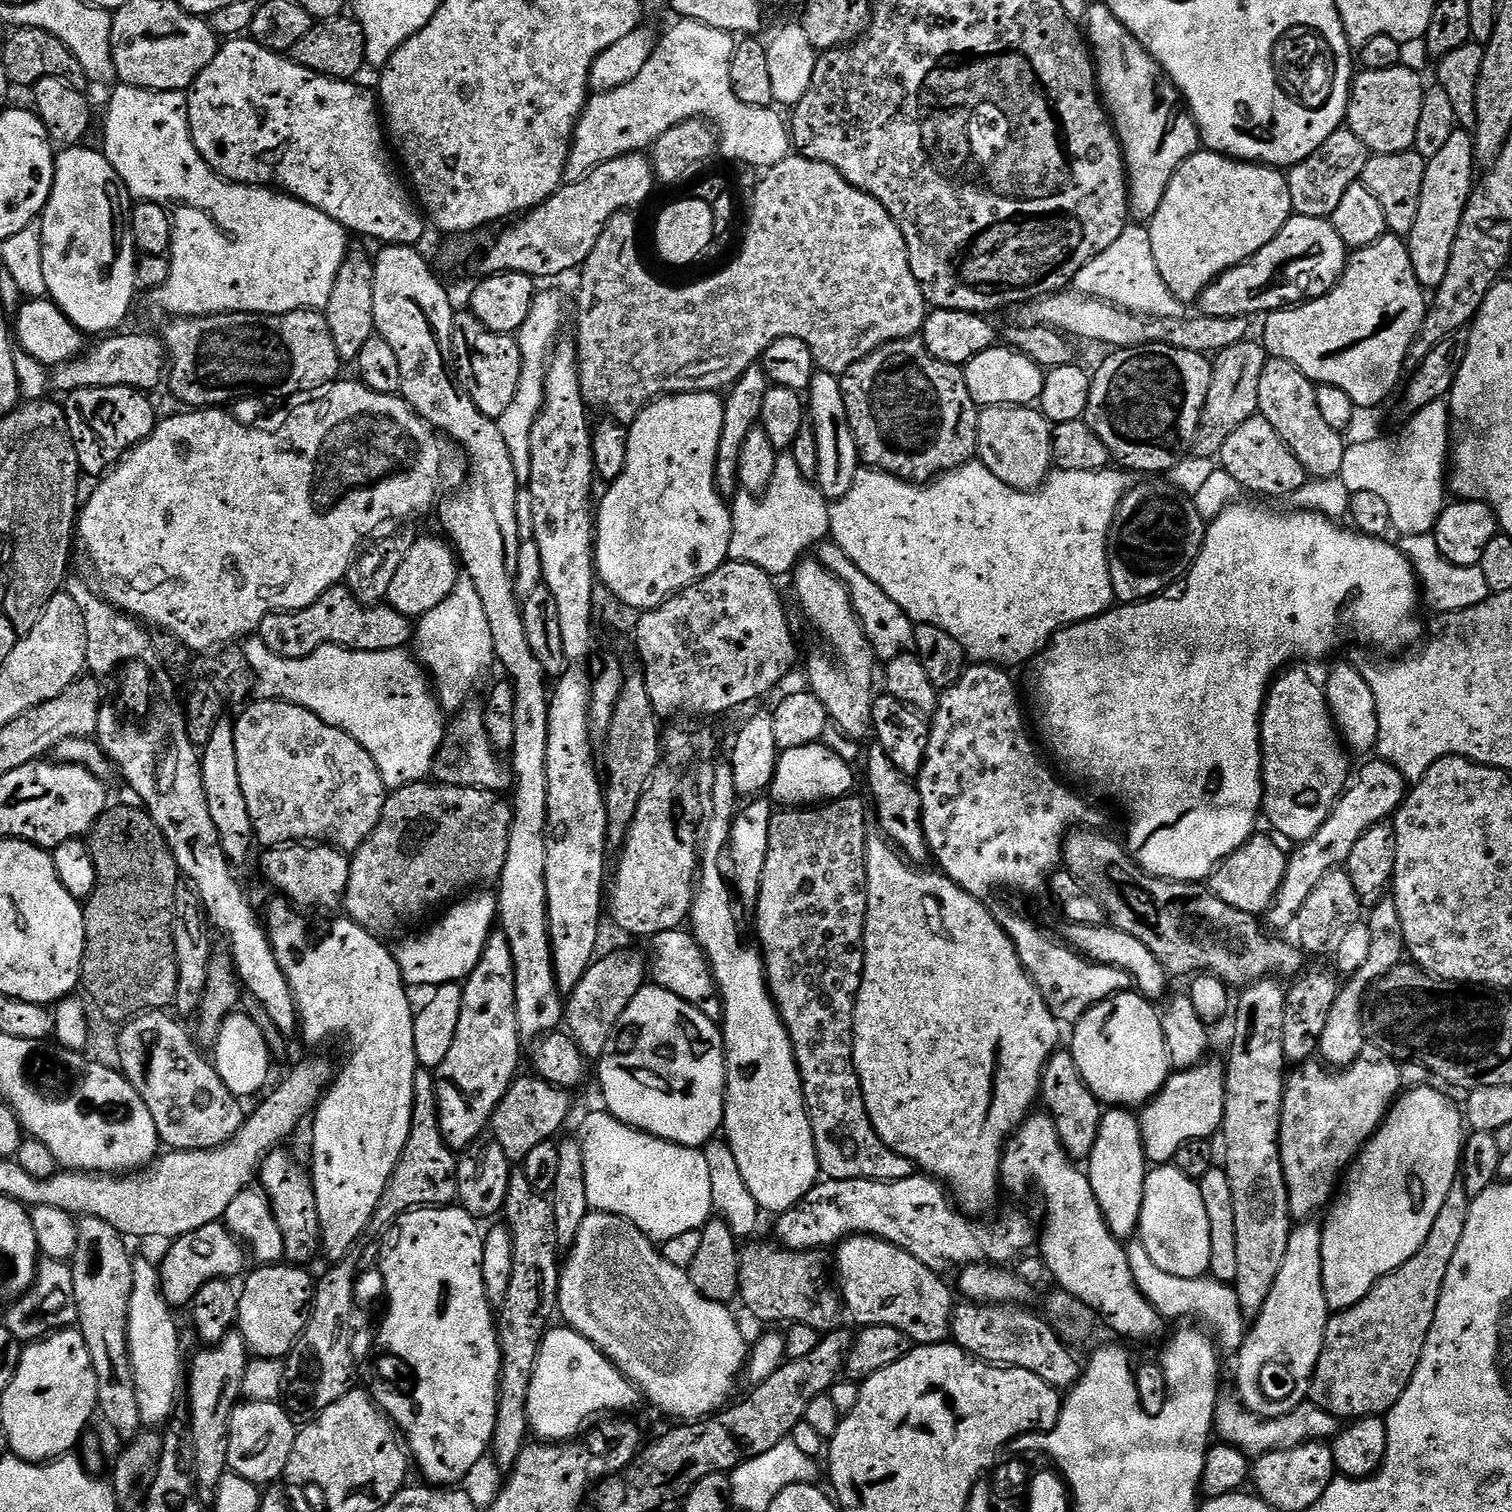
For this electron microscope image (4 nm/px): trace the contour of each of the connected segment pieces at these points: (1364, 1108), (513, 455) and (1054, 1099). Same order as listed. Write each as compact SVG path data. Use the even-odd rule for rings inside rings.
M1375 1046L1364 1047L1360 1057L1346 1068L1333 1070L1331 1067L1325 1066L1320 1062L1305 1062L1299 1066L1293 1067L1291 1071L1287 1073L1284 1082L1282 1118L1280 1119L1280 1157L1282 1158L1282 1170L1284 1171L1284 1178L1286 1180L1286 1190L1288 1191L1293 1221L1304 1222L1309 1218L1315 1217L1312 1215L1314 1215L1320 1207L1323 1209L1325 1205L1333 1199L1334 1193L1337 1191L1338 1185L1341 1183L1342 1173L1349 1167L1349 1165L1351 1165L1352 1161L1356 1159L1360 1149L1363 1148L1369 1140L1371 1140L1372 1135L1376 1133L1377 1128L1383 1124L1389 1108L1396 1103L1398 1097L1401 1095L1401 1092L1400 1064L1393 1060L1391 1056L1388 1056L1385 1052L1383 1052L1383 1050Z
M537 291L530 312L526 314L526 322L515 332L518 350L522 354L522 375L518 378L518 391L514 394L514 402L496 421L498 430L502 430L502 439L506 442L506 450L510 450L510 462L514 462L514 474L517 485L527 485L530 478L530 430L534 430L534 422L544 405L544 387L546 386L546 370L548 357L552 355L557 340L561 339L564 328L564 300L556 292Z
M1057 1050L1048 1060L1040 1079L1039 1099L1045 1104L1047 1115L1056 1121L1058 1138L1068 1155L1077 1162L1087 1161L1098 1138L1102 1105L1100 1099L1086 1086L1082 1074L1078 1074L1078 1062L1074 1062L1071 1051Z

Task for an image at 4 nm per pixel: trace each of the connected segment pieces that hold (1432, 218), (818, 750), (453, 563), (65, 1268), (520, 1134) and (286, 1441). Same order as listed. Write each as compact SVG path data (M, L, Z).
M1464 130L1450 134L1446 146L1442 146L1442 150L1438 150L1438 154L1434 154L1434 158L1427 162L1426 178L1422 178L1422 198L1418 202L1418 218L1414 221L1414 230L1407 236L1406 243L1421 288L1434 290L1446 278L1450 250L1458 234L1458 222L1462 222L1466 202L1474 187L1474 145L1471 135Z
M823 743L783 750L776 761L776 773L770 789L771 799L788 810L816 806L830 800L841 800L855 789L852 787L856 784L856 776L852 769L854 768L851 763L844 761Z
M417 535L416 541L410 546L410 554L406 554L402 566L398 566L398 574L394 574L394 582L390 582L386 600L403 616L409 618L425 616L454 590L458 579L458 557L455 551L443 539L441 540L436 536Z
M41 1259L36 1266L36 1277L32 1289L18 1300L7 1305L8 1312L2 1320L2 1326L14 1334L20 1343L27 1346L53 1332L68 1330L76 1324L78 1302L74 1302L74 1274L71 1263L62 1260Z
M527 1075L513 1080L502 1102L498 1102L490 1125L490 1135L498 1138L502 1150L506 1150L506 1158L513 1162L522 1162L534 1146L553 1139L557 1135L555 1132L567 1122L568 1111L572 1108L568 1097L571 1095L565 1089L556 1088L535 1075Z
M253 1400L237 1403L228 1427L228 1467L231 1475L246 1478L246 1482L257 1486L275 1485L272 1483L283 1477L286 1462L290 1462L290 1450L294 1450L297 1431L297 1421L289 1416L283 1403Z

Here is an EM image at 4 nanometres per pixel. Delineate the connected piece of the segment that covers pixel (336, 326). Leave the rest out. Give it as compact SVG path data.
M351 247L339 267L330 299L324 309L335 349L344 362L355 361L363 343L375 335L373 266L373 259L362 249Z

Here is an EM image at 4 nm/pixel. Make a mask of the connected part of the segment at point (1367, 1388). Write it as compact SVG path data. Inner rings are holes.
M1457 1182L1446 1194L1446 1206L1438 1210L1438 1218L1418 1254L1398 1270L1381 1276L1362 1302L1329 1315L1324 1349L1310 1381L1311 1403L1348 1422L1366 1416L1383 1417L1402 1398L1422 1358L1442 1282L1446 1282L1446 1270L1450 1270L1454 1250L1458 1250L1458 1241L1466 1231L1471 1205L1468 1191Z

